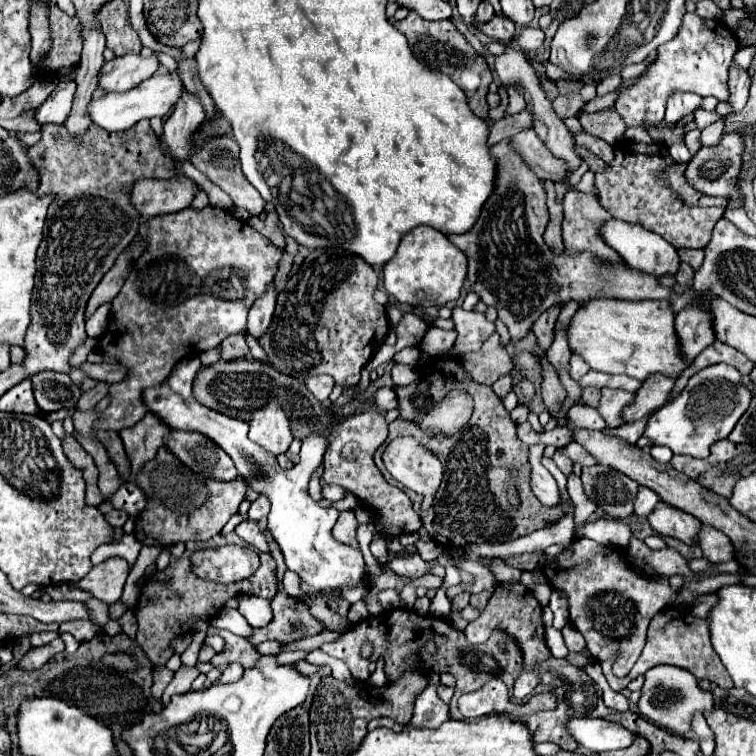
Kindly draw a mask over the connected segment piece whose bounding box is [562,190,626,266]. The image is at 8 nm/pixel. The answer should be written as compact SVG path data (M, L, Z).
M570 190L564 196L564 222L562 222L562 238L564 238L564 252L566 254L580 254L580 252L592 252L598 262L602 264L624 264L622 258L618 258L618 252L614 252L600 236L600 228L604 220L612 220L612 216L600 206L596 194L582 194Z

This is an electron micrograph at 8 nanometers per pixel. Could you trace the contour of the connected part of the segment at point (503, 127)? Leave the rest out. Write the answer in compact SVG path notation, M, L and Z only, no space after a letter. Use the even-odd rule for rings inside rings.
M524 110L522 114L514 114L514 116L504 116L502 120L494 122L490 128L490 144L494 146L496 142L510 138L514 134L518 134L520 130L532 128L532 114L528 110Z

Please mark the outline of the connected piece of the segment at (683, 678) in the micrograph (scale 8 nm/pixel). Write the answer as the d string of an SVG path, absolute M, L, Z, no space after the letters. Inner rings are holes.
M654 666L646 672L646 684L642 688L642 698L638 702L640 716L646 720L652 720L656 726L686 736L690 732L690 720L694 712L712 712L712 694L698 688L698 680L684 668L678 666Z

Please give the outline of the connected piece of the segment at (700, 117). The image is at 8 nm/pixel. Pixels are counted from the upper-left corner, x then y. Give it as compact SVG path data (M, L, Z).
M696 110L694 112L694 122L698 124L700 130L706 128L706 126L710 126L712 122L718 122L718 120L722 120L722 116L716 114L716 112L706 112L706 110Z

